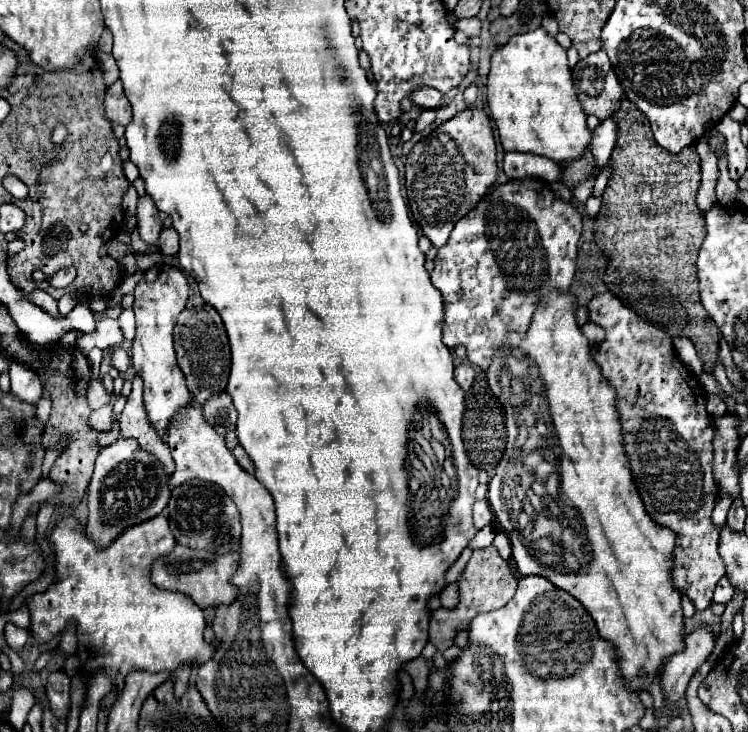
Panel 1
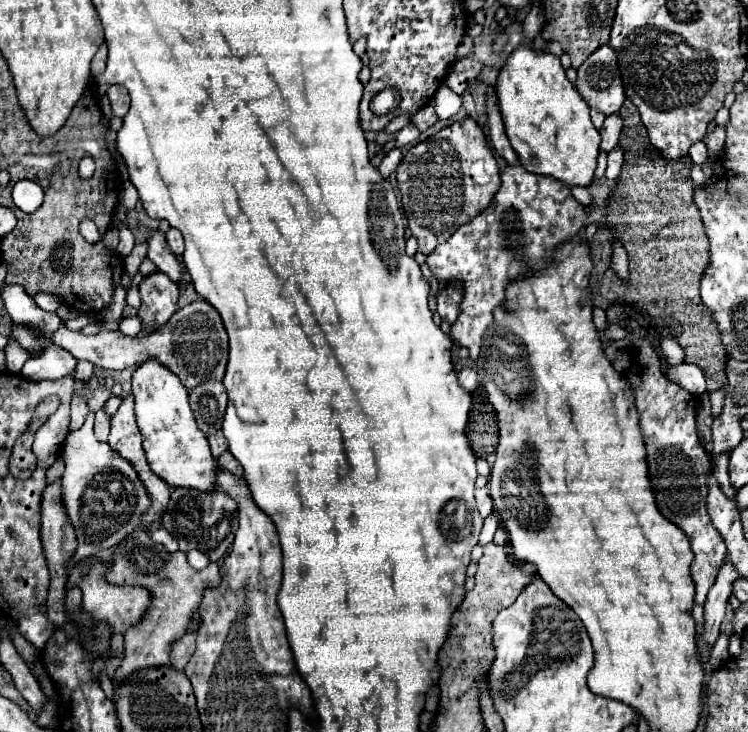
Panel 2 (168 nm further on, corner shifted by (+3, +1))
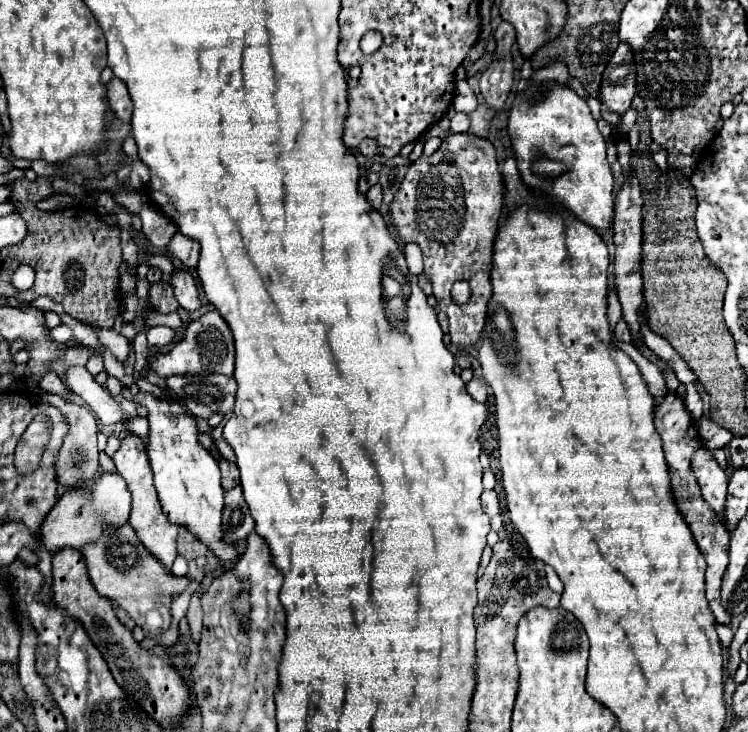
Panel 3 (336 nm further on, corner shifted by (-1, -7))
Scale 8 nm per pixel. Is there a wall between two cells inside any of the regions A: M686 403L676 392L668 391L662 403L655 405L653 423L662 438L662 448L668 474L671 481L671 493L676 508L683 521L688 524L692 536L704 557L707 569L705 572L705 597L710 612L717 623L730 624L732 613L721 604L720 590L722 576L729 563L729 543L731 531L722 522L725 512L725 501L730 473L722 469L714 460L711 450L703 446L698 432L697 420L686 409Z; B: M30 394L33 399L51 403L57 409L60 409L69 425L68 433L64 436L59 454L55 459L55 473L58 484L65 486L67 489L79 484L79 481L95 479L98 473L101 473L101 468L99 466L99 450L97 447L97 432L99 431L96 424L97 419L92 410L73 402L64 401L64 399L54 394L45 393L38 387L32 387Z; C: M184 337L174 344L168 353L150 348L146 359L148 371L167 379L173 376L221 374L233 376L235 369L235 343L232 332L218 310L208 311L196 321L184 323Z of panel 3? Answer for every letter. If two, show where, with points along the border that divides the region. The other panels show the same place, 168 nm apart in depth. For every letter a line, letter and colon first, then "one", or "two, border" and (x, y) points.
A: two, border (702, 445), (691, 457), (692, 472), (697, 480), (703, 500), (721, 520)
B: one
C: one

